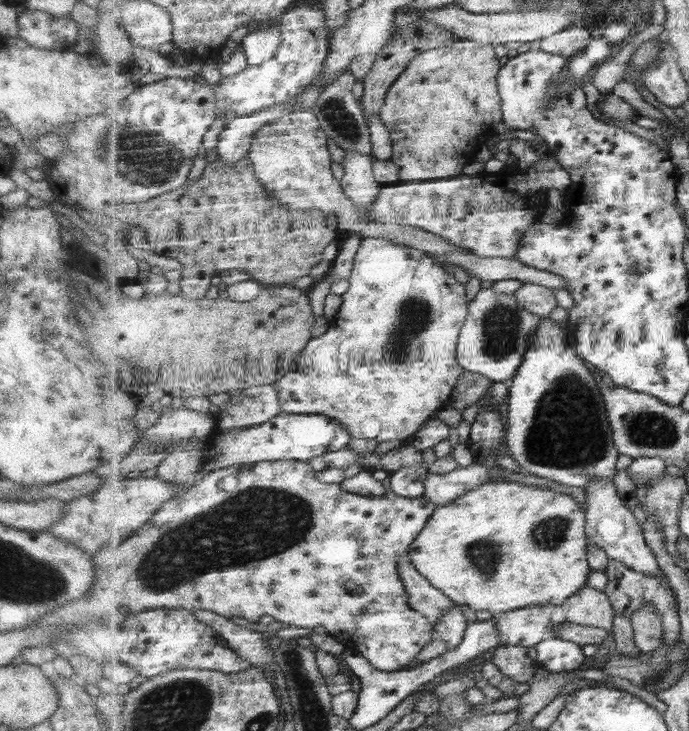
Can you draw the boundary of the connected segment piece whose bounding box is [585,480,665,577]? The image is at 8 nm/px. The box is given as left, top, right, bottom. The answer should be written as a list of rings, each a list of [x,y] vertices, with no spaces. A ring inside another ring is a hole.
[[[591,480],[586,487],[588,510],[586,510],[586,533],[588,541],[603,548],[611,560],[619,560],[623,565],[645,575],[665,575],[652,549],[646,544],[642,526],[637,516],[623,504],[619,490],[612,480]]]

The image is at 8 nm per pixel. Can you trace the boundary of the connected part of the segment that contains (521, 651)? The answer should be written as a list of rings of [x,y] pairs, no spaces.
[[[521,645],[499,646],[489,657],[500,672],[515,682],[531,682],[539,664],[529,658],[527,647]]]

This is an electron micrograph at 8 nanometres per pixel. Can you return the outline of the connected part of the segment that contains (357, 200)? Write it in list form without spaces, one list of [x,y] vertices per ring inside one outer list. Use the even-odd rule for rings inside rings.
[[[345,151],[343,157],[343,177],[341,186],[345,194],[356,204],[363,207],[371,206],[383,188],[383,184],[373,176],[372,155],[361,155]]]

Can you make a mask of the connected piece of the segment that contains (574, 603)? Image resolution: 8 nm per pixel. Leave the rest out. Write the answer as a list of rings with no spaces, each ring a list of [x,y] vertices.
[[[583,586],[562,604],[566,621],[572,624],[603,628],[611,632],[616,613],[605,591]]]

